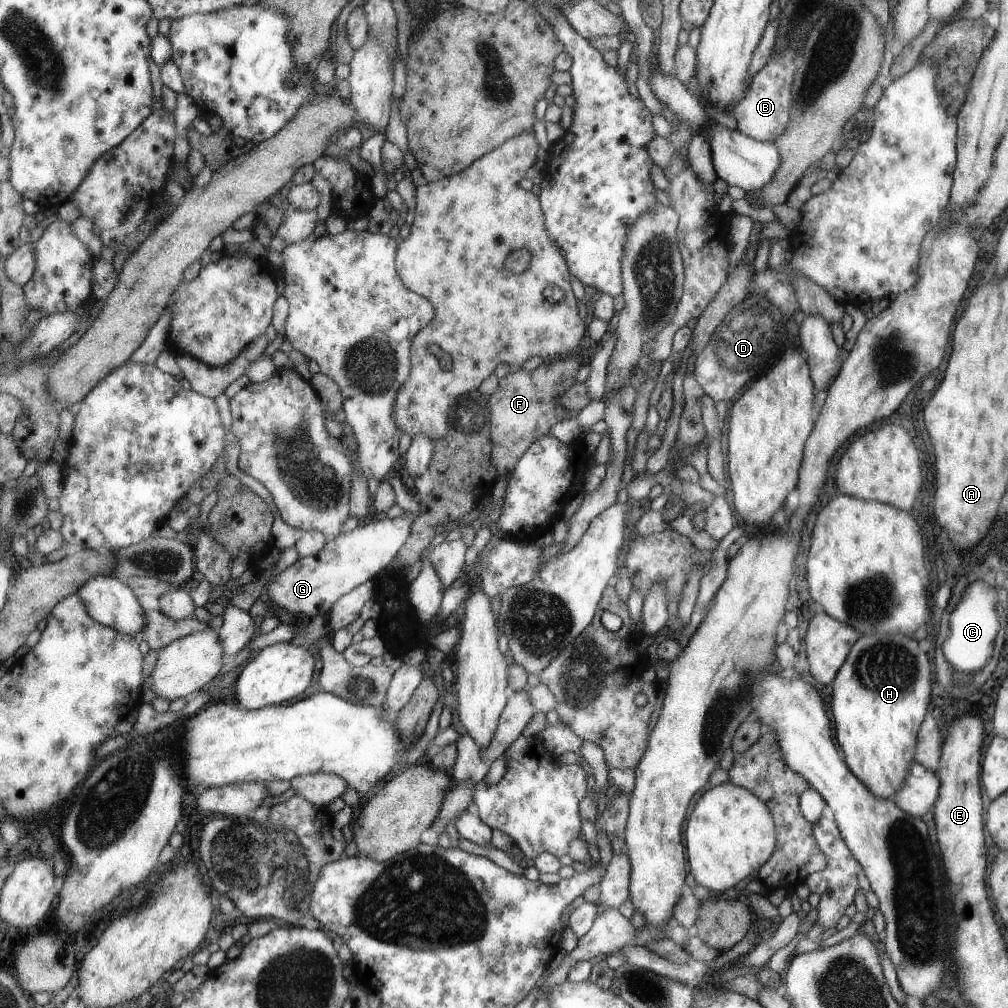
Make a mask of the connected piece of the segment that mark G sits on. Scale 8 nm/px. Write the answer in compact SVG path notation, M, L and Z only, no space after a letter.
M411 512L392 519L378 516L376 520L366 521L352 531L341 533L331 539L319 554L298 558L281 572L268 587L267 601L295 615L310 618L317 614L326 616L343 595L355 587L367 588L372 578L381 574L407 540L414 518Z

